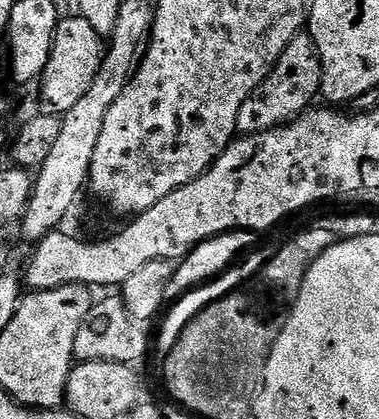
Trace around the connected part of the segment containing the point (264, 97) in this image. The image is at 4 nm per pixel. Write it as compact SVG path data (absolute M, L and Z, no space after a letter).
M301 32L286 44L286 52L270 72L270 76L260 85L259 90L242 104L238 112L236 128L240 134L261 134L274 125L291 120L304 113L313 105L312 97L320 94L320 57L312 35Z

